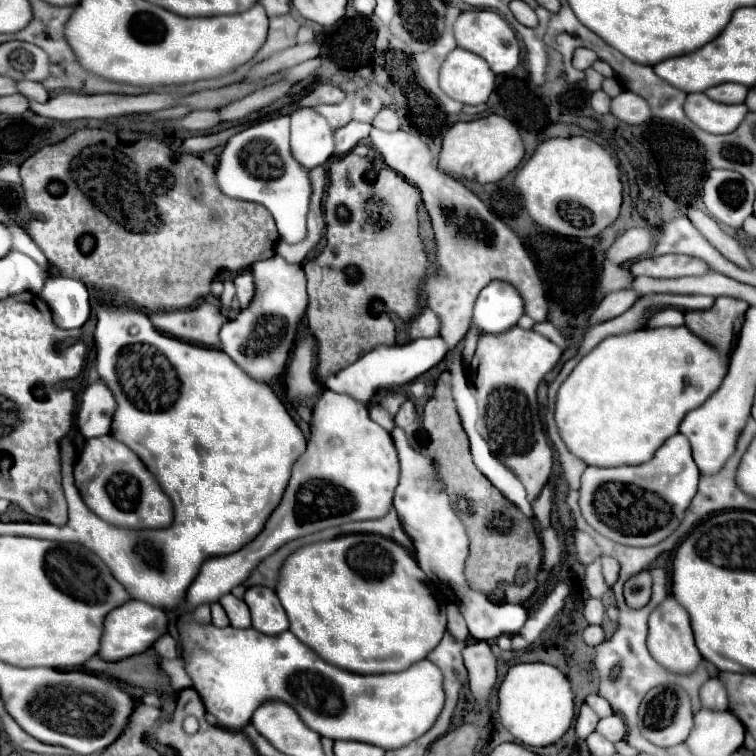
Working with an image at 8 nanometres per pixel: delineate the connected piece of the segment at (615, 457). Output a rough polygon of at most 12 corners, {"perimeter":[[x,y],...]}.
{"perimeter":[[680,328],[610,336],[556,394],[586,466],[648,462],[728,370]]}

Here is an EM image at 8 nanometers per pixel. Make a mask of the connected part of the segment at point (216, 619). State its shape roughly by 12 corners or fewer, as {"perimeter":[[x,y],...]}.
{"perimeter":[[218,602],[212,604],[212,624],[218,628],[228,626],[226,612]]}

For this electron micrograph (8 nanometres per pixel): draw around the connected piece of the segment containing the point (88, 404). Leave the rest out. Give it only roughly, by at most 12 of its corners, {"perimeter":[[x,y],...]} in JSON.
{"perimeter":[[102,382],[82,394],[76,412],[86,440],[108,434],[114,408]]}

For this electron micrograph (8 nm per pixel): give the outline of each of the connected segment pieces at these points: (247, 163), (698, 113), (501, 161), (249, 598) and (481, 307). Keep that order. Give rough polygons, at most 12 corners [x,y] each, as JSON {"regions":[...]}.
{"regions":[[[288,116],[234,134],[216,184],[266,206],[280,240],[306,238],[308,170]],[[688,94],[684,112],[710,134],[738,128],[748,108]],[[490,114],[446,130],[438,168],[498,182],[524,158],[516,126]],[[248,588],[254,630],[274,636],[288,630],[274,590]],[[506,282],[488,284],[474,306],[484,334],[512,328],[524,314]]]}

